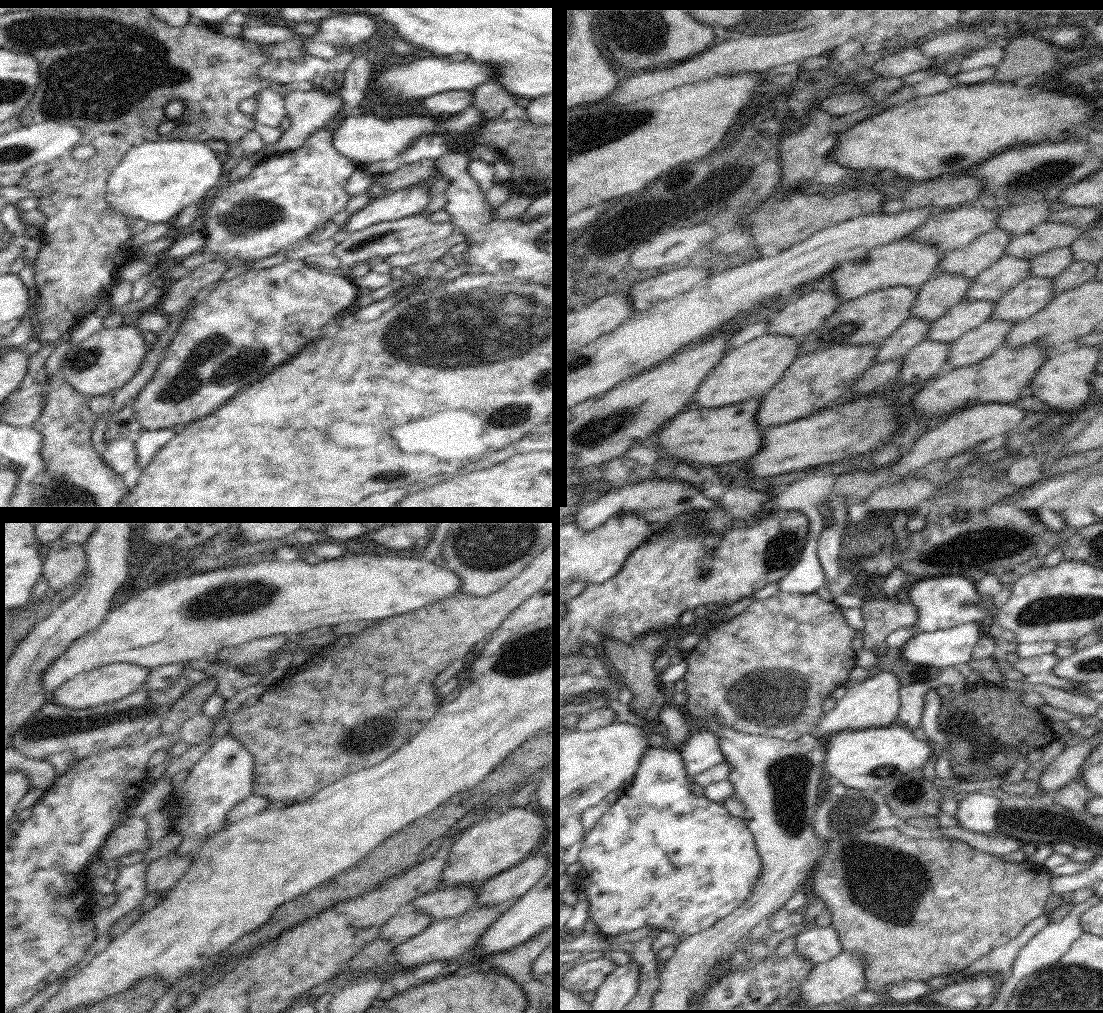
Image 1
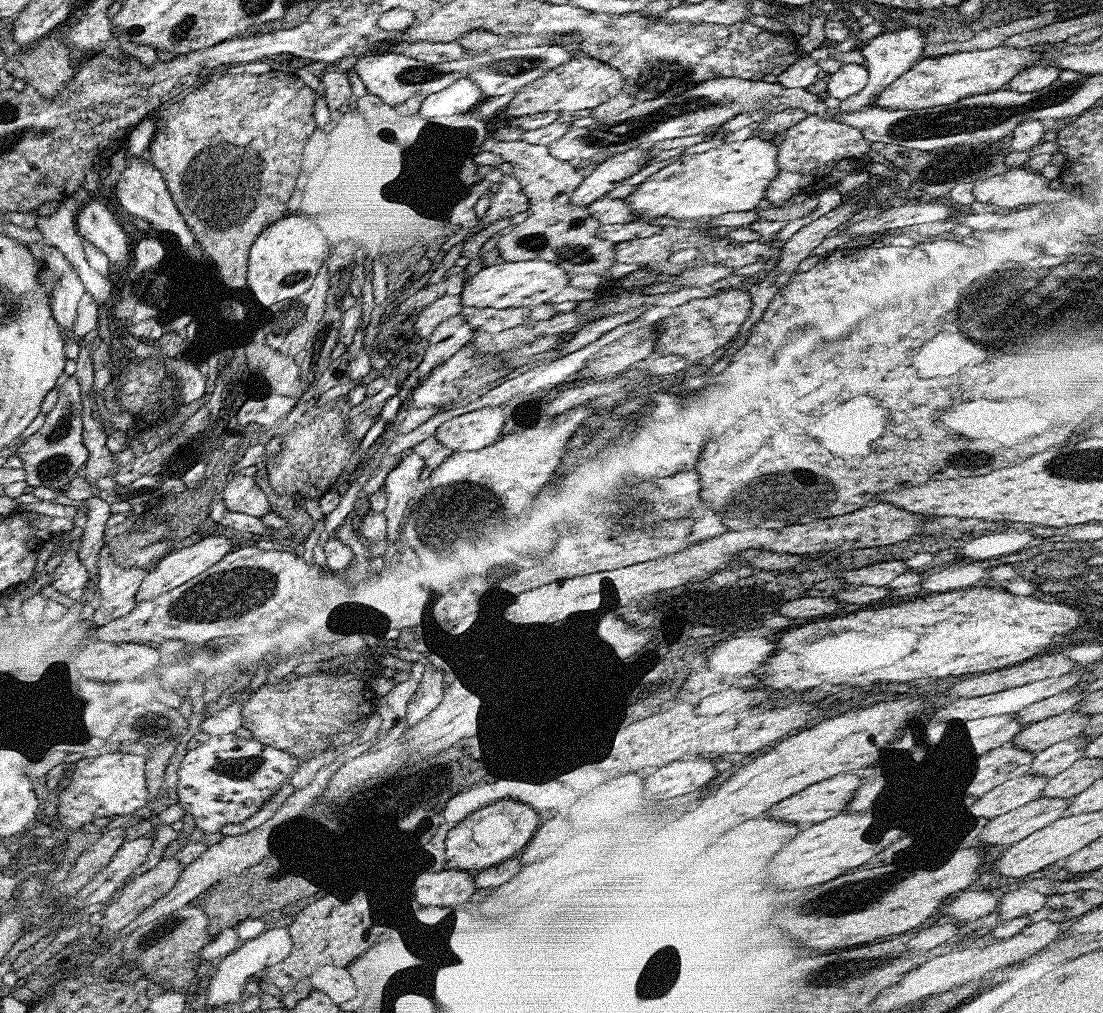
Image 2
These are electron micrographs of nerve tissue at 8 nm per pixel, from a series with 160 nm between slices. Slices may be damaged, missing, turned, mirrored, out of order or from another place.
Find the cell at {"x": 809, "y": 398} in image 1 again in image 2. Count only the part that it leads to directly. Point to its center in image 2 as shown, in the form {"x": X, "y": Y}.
{"x": 829, "y": 847}

